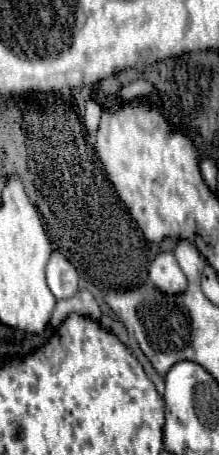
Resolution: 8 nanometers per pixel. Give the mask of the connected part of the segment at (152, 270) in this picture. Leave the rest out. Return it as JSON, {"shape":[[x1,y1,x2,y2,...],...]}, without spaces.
{"shape":[[159,253,155,257,155,261,149,265,149,279,157,289,171,295,183,293,187,287,185,273,181,271,173,253]]}

